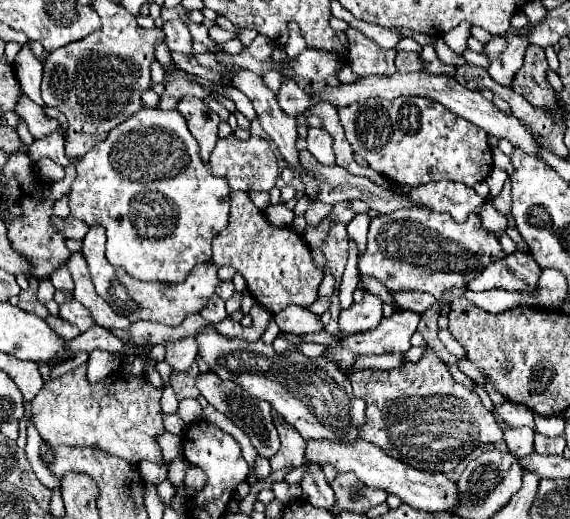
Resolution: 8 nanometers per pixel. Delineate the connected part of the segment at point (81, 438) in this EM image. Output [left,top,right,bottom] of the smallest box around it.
[31,363,165,465]

